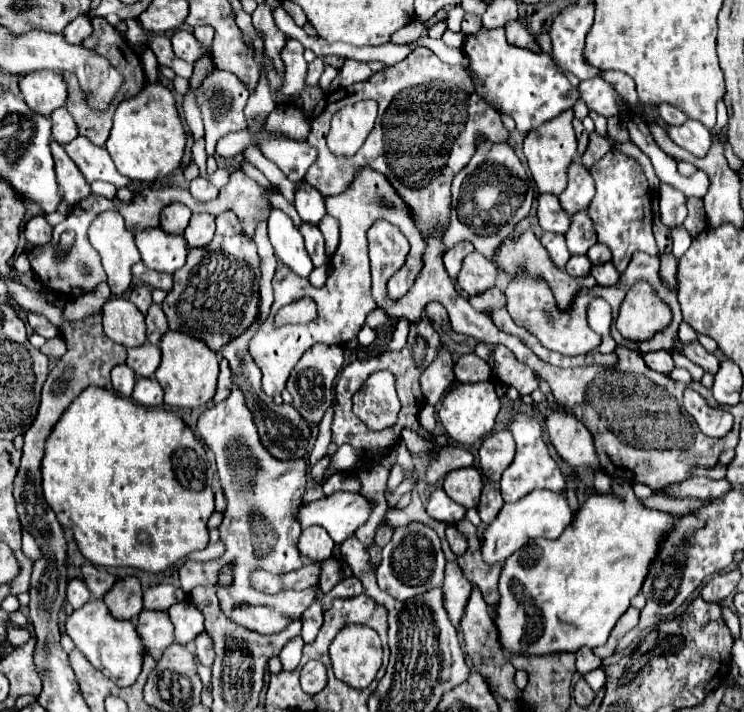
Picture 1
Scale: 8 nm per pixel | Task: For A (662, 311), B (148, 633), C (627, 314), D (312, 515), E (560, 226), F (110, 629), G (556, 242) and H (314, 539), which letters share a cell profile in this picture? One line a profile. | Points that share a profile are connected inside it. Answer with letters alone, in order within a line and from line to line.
A C
B
D
E
F
G
H

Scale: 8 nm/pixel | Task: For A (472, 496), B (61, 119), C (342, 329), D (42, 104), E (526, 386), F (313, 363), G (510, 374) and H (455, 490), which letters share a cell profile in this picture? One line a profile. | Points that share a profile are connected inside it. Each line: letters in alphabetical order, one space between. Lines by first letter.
A H
B
C
D
E G
F

